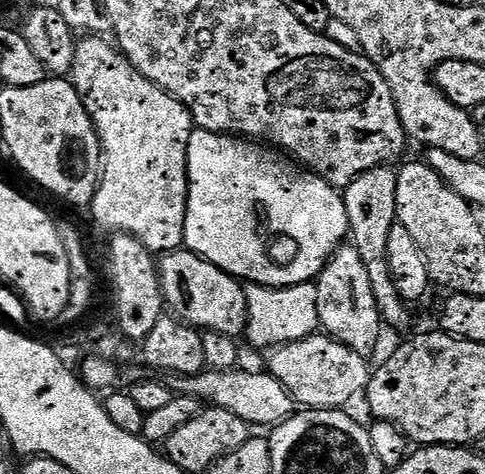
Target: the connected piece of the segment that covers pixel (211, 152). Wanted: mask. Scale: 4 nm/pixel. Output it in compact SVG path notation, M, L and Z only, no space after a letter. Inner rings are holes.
M194 127L189 139L189 201L187 202L187 218L185 219L184 247L188 251L193 252L196 256L202 256L207 262L219 266L219 270L237 277L242 282L261 284L265 288L290 288L296 284L308 284L316 281L319 273L325 268L326 262L333 257L333 251L346 243L348 236L349 223L347 222L344 195L338 189L331 187L326 180L319 178L313 172L302 170L292 159L286 158L280 151L274 150L264 143L223 132L208 132L205 128Z

